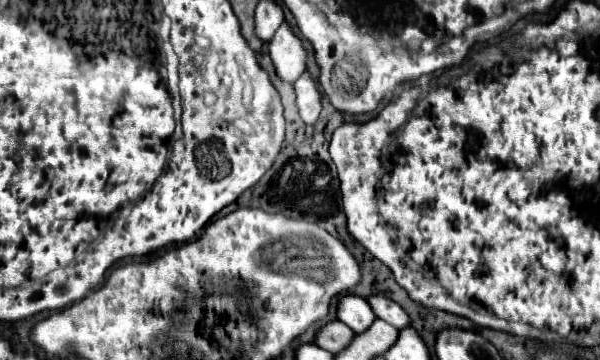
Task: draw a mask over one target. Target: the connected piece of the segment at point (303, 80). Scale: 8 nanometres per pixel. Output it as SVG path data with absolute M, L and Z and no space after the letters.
M303 72L295 82L295 92L301 120L305 124L315 124L321 112L321 90L317 86L317 80L309 72Z

